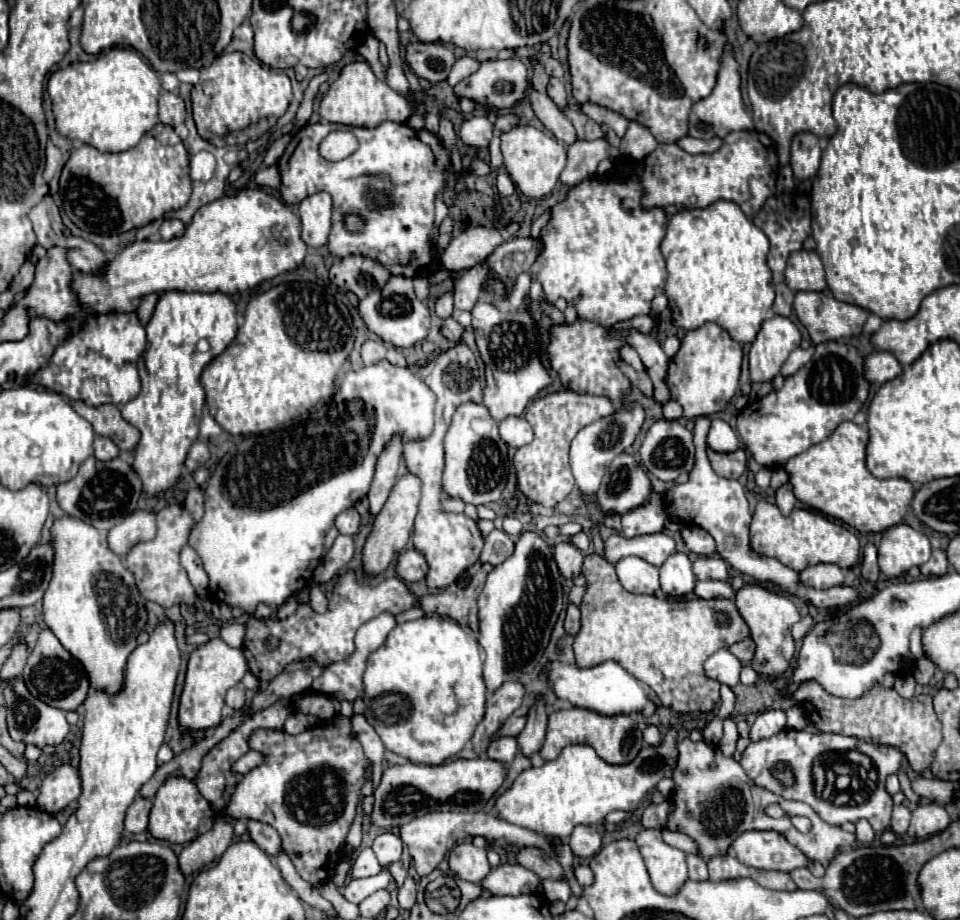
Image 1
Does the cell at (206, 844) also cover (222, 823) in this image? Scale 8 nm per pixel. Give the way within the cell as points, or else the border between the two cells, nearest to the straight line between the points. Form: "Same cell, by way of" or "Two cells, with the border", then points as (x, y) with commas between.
Same cell, by way of (216, 837)

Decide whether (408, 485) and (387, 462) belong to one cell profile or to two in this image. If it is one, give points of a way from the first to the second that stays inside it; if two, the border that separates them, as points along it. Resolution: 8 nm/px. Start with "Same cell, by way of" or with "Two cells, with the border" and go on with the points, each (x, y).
Two cells, with the border (372, 517), (375, 517), (381, 511), (383, 504), (387, 501), (393, 486), (395, 486), (400, 476)

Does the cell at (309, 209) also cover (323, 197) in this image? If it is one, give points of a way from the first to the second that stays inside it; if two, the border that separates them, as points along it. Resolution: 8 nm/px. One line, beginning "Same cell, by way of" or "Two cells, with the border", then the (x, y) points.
Same cell, by way of (322, 205)

